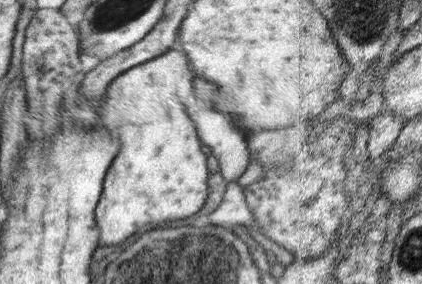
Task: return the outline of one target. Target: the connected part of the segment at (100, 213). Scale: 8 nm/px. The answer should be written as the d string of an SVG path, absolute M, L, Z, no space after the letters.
M176 47L124 71L108 84L104 102L97 113L103 128L108 129L119 140L120 161L124 159L122 155L126 155L126 161L122 161L122 167L116 167L118 159L114 159L105 176L102 197L96 207L96 221L100 227L99 240L107 247L126 241L132 233L140 229L144 231L146 225L162 225L166 221L186 217L189 219L206 203L208 181L211 177L207 167L208 154L202 150L204 145L199 139L195 124L186 113L193 96L189 59Z

